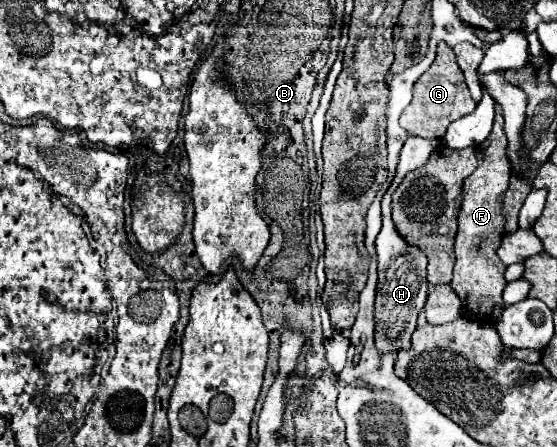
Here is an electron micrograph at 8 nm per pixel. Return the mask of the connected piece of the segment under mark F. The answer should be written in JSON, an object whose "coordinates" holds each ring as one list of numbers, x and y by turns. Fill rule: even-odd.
{"coordinates":[[494,104,494,110,496,110,496,116,494,116,492,132,476,148,478,168,464,180,464,186,462,186,462,206,458,212,458,232,454,242,456,266,454,266,452,288,462,300,462,308,464,308,462,316,478,322,490,322,492,306,496,304,504,306,502,290,506,286,504,282,506,266,498,258,496,250,504,236,504,216,502,216,500,198,508,188,508,178,512,168,506,156,508,138,504,136,504,116,500,116,500,104]]}

